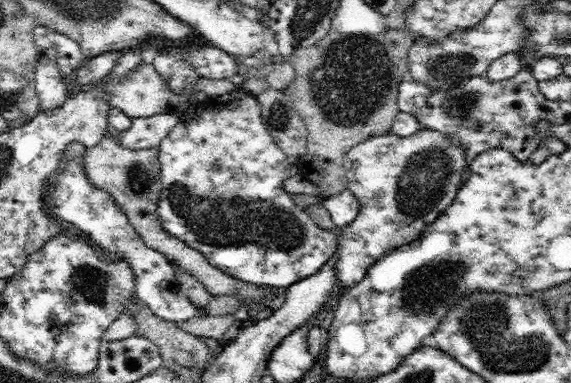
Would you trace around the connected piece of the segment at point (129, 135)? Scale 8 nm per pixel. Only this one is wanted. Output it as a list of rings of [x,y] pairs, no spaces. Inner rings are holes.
[[[175,113],[154,114],[148,117],[132,118],[132,125],[115,138],[125,148],[157,149],[161,140],[177,126],[180,117]]]

